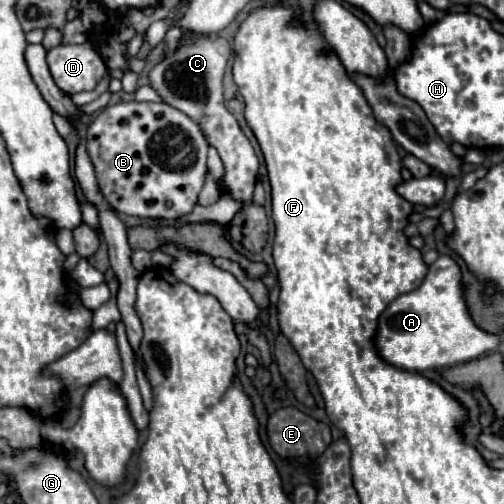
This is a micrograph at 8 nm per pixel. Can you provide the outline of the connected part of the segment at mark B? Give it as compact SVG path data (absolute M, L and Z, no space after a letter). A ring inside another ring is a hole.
M121 102L107 106L87 130L87 152L97 172L97 180L103 196L109 204L123 214L141 216L141 218L165 218L177 220L193 212L199 192L205 186L207 168L207 150L209 144L203 138L201 130L189 116L169 108L163 102Z

